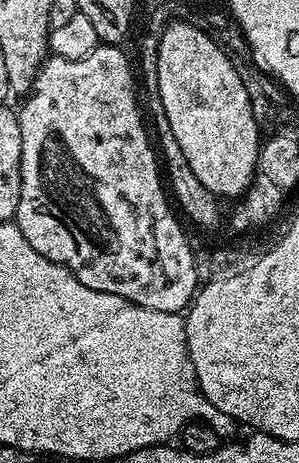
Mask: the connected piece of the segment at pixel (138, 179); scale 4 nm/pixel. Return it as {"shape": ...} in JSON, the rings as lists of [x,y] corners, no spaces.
{"shape":[[[100,46],[96,50],[92,50],[92,54],[88,54],[88,58],[69,60],[59,56],[50,56],[43,60],[34,79],[34,85],[23,99],[27,100],[23,102],[22,109],[17,109],[16,112],[22,139],[20,202],[18,203],[16,223],[20,234],[24,234],[24,238],[28,238],[28,242],[32,245],[32,250],[36,250],[36,254],[44,254],[44,258],[64,265],[77,280],[84,282],[84,286],[88,286],[92,290],[116,294],[128,302],[144,306],[148,310],[181,313],[183,310],[189,309],[190,302],[194,299],[196,289],[200,284],[194,265],[195,249],[190,248],[189,242],[186,241],[186,236],[182,233],[181,226],[178,225],[179,217],[168,199],[168,192],[164,187],[164,176],[160,171],[159,161],[156,159],[155,149],[153,147],[150,149],[151,137],[150,140],[146,137],[142,116],[138,113],[138,100],[134,97],[134,76],[130,73],[130,64],[126,61],[122,50],[118,46]]]}

